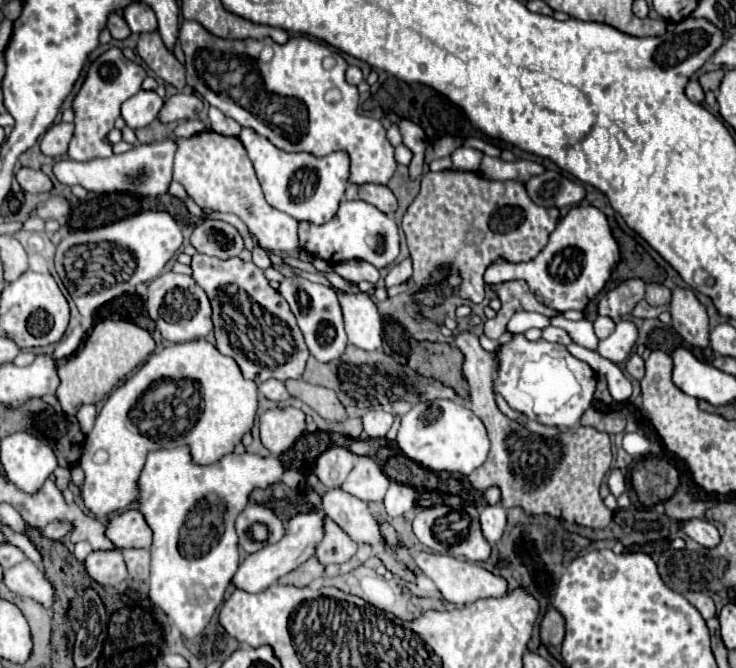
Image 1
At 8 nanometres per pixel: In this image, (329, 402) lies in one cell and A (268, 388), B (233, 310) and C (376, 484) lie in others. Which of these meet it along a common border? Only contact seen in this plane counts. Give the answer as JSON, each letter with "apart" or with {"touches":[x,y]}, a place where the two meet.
{"A":{"touches":[287,390]},"B":{"touches":[292,378]},"C":"apart"}

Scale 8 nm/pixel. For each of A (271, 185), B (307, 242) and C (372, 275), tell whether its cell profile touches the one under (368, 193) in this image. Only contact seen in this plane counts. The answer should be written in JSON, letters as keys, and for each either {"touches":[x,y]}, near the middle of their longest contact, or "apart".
{"A":{"touches":[345,189]},"B":{"touches":[370,204]},"C":"apart"}

